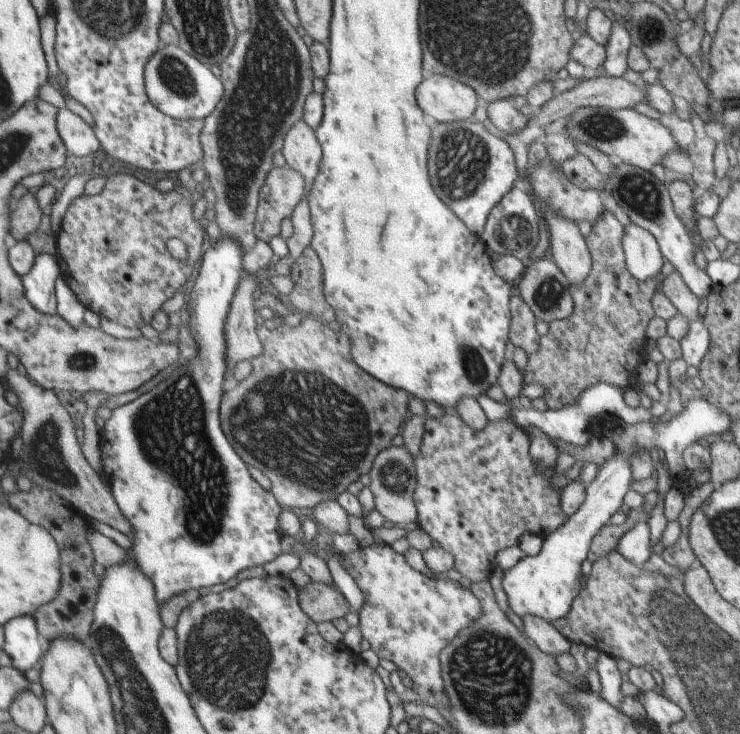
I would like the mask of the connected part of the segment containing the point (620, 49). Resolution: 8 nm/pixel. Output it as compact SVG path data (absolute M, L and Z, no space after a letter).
M625 18L612 21L609 40L603 46L606 57L601 65L607 77L621 77L625 72L625 54L628 53L632 41L623 22Z

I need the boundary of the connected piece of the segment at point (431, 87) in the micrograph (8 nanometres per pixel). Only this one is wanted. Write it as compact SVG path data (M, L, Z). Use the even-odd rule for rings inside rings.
M429 76L419 84L419 108L437 122L471 119L477 104L476 92L447 76Z

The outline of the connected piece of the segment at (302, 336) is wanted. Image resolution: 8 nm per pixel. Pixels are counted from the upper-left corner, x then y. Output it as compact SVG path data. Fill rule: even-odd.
M302 317L296 326L280 325L272 330L263 325L256 326L256 333L261 352L250 361L250 375L232 383L223 394L219 408L221 430L237 456L247 466L259 468L269 478L271 492L280 505L307 513L318 502L336 499L351 482L368 474L378 452L390 446L389 441L399 432L401 422L409 417L409 394L403 389L383 384L362 368L355 368L349 350L350 338L340 330L334 332L326 322L316 317ZM335 398L355 406L355 412L343 412L343 408L335 404Z

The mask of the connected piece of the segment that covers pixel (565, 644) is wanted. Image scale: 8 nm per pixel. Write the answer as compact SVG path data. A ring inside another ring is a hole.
M525 615L517 622L525 636L544 653L561 656L568 652L571 642L559 634L551 623L531 615Z

